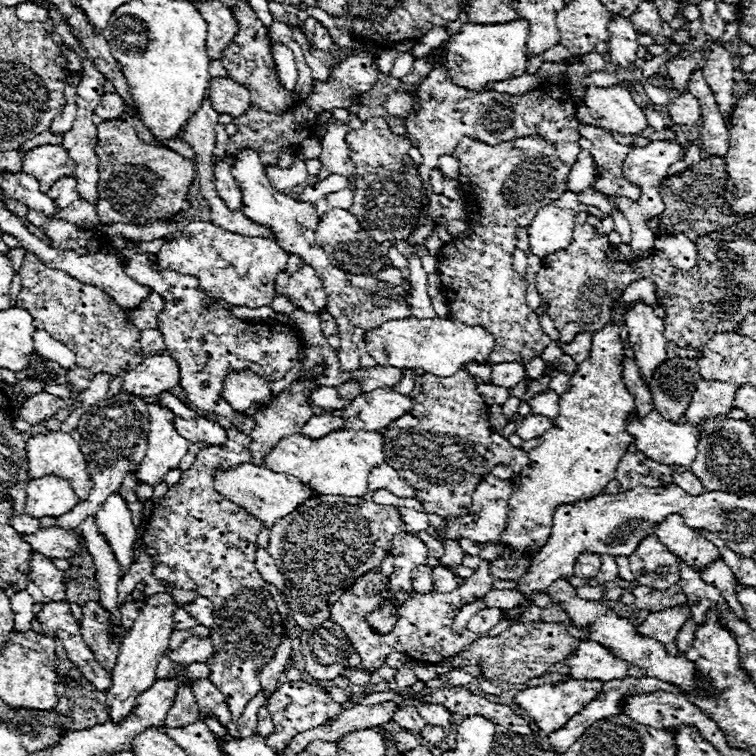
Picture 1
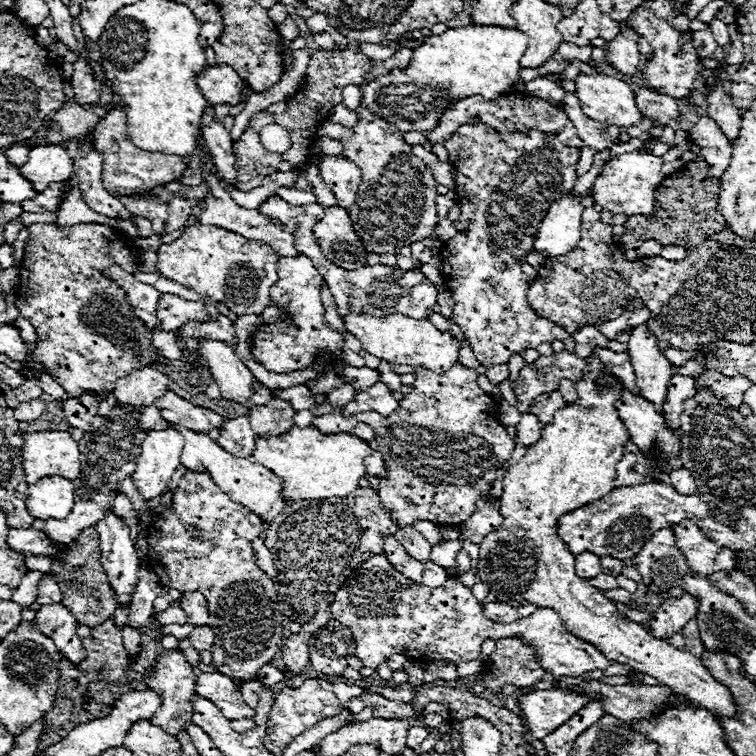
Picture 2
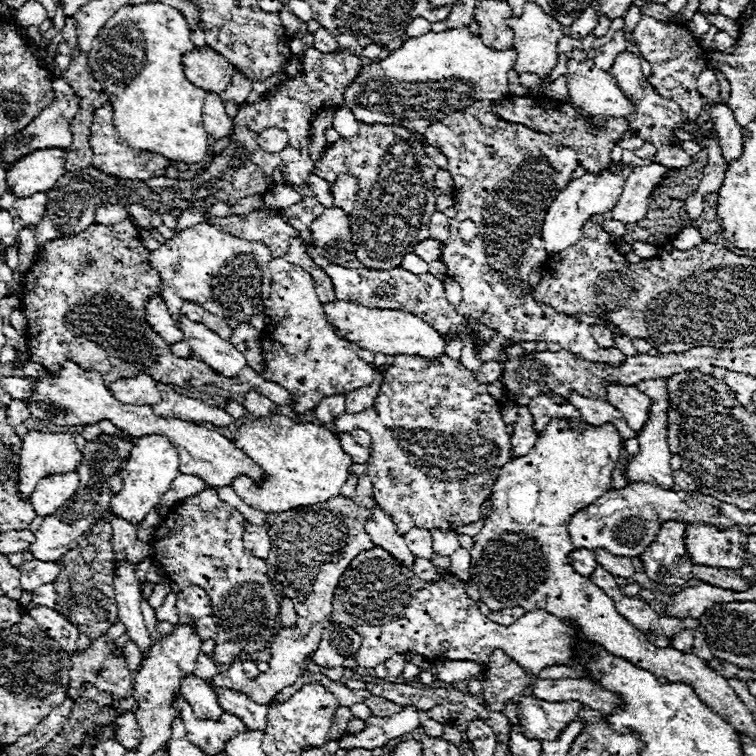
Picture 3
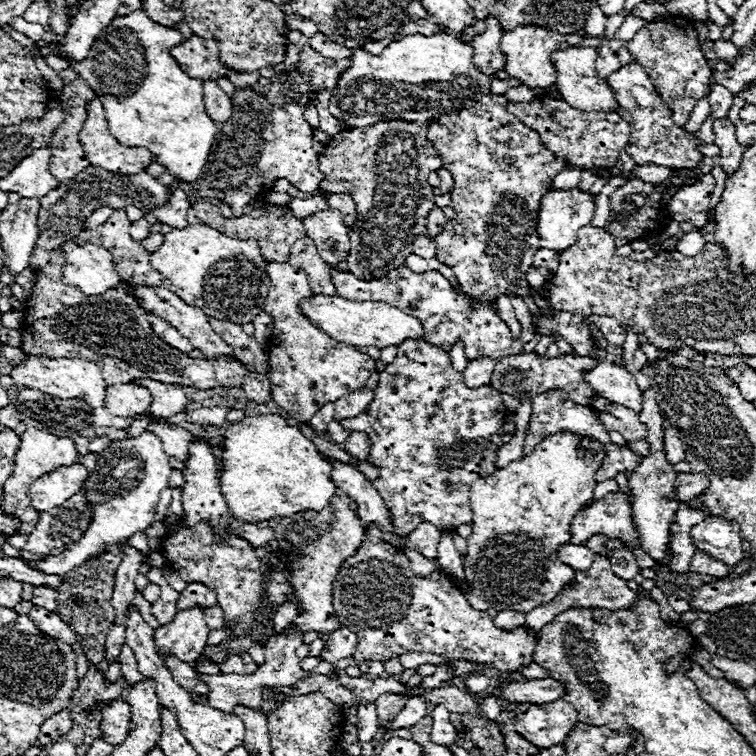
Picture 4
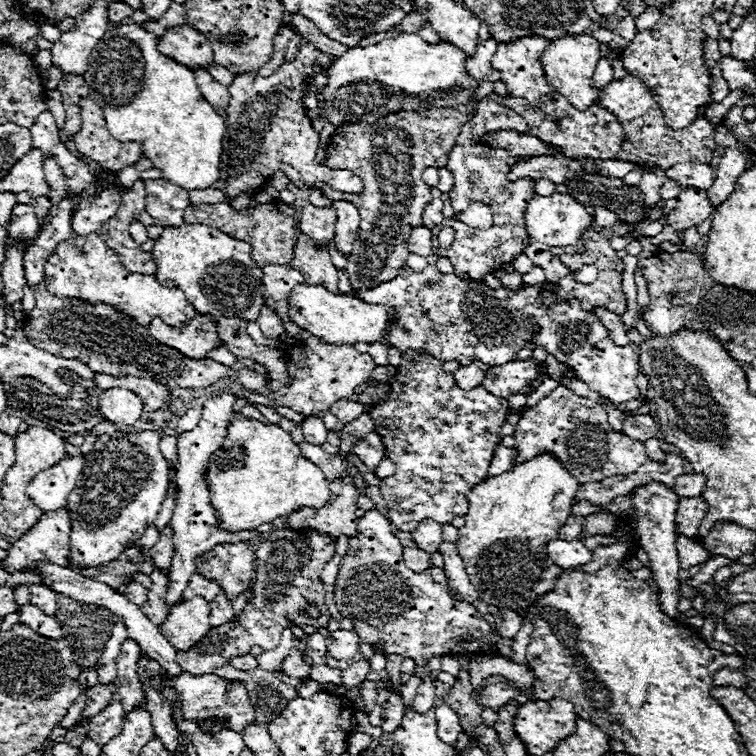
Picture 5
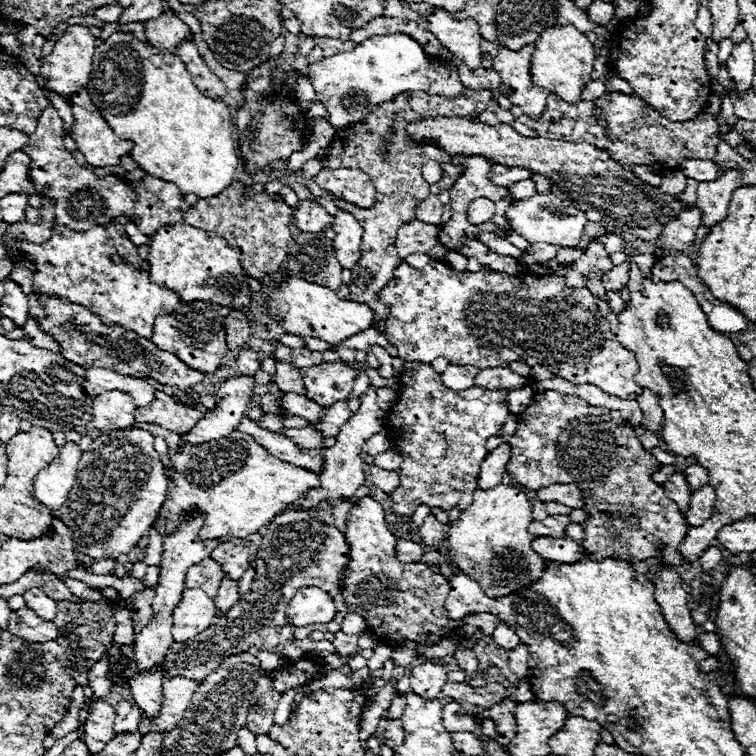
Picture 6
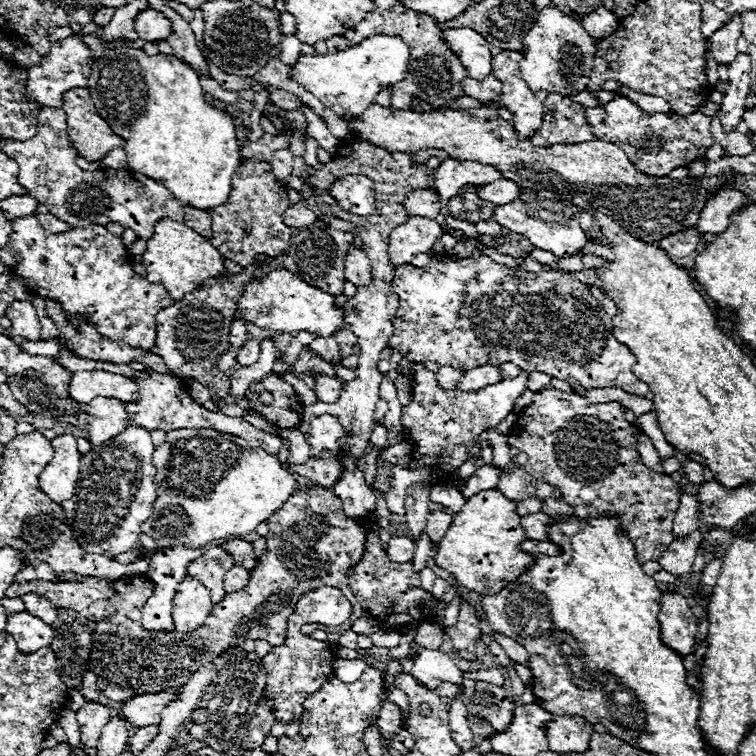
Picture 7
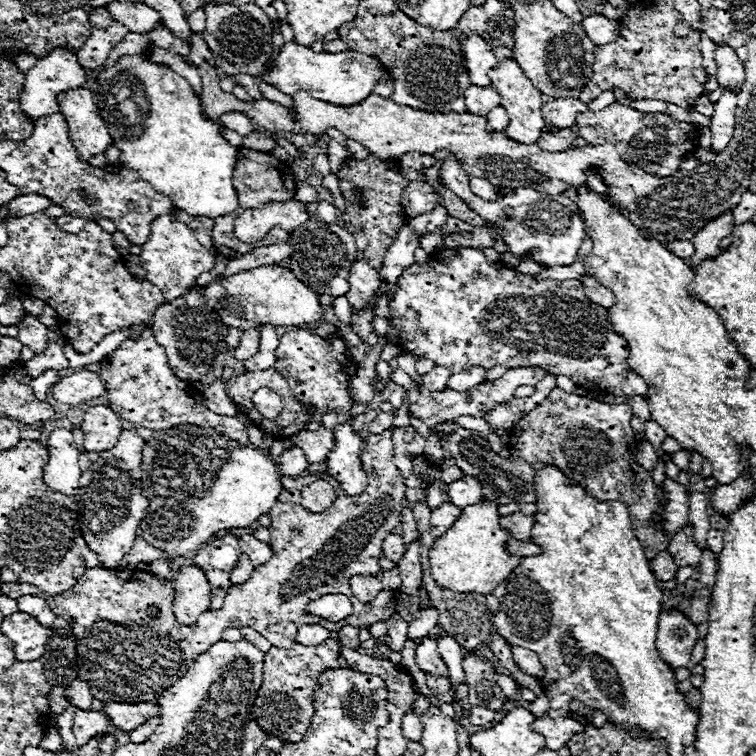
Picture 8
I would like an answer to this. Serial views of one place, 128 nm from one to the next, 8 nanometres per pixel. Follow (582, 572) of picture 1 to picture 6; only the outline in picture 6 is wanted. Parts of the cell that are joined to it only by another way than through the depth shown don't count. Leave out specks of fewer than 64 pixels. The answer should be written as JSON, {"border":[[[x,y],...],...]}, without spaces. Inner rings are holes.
{"border":[[[536,538],[532,542],[532,548],[544,556],[544,560],[560,562],[560,564],[574,564],[584,558],[584,548],[580,542],[572,538],[564,540],[552,540],[552,538]]]}

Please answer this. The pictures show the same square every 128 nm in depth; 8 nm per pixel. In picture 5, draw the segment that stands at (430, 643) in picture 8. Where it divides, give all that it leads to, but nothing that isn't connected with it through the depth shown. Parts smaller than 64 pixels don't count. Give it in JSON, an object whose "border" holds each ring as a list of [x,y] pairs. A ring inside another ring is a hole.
{"border":[[[424,678],[424,682],[420,684],[410,708],[418,714],[424,714],[428,712],[432,706],[434,706],[434,698],[436,698],[436,692],[434,692],[434,680],[432,678]]]}

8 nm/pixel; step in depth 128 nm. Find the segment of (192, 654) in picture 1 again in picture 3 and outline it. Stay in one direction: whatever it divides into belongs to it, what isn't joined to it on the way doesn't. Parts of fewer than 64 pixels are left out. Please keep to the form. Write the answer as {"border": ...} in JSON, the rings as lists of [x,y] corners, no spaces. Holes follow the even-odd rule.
{"border":[[[204,616],[200,620],[194,622],[194,632],[198,634],[198,638],[202,642],[214,638],[218,634],[218,628],[216,628],[216,622],[214,622],[214,616]]]}

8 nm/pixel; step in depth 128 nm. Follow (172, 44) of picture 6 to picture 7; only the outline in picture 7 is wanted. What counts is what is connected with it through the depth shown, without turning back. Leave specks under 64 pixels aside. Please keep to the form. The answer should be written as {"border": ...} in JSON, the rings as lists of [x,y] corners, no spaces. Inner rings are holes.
{"border":[[[146,10],[136,18],[136,32],[142,40],[146,42],[156,42],[156,40],[166,40],[172,32],[172,22],[156,10]]]}

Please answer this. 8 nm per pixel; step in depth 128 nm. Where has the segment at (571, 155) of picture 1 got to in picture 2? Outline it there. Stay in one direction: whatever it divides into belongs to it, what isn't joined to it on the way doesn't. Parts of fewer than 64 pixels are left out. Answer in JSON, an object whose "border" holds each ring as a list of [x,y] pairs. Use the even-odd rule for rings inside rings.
{"border":[[[476,122],[476,124],[464,124],[460,126],[450,140],[444,142],[450,164],[456,170],[456,196],[458,204],[462,208],[462,214],[456,222],[458,232],[462,232],[468,226],[466,234],[456,234],[440,248],[440,260],[442,260],[442,274],[446,280],[446,286],[452,290],[454,298],[454,310],[452,320],[460,326],[464,332],[464,338],[470,342],[478,362],[486,368],[496,364],[506,364],[510,356],[520,354],[528,348],[538,348],[540,344],[554,340],[562,340],[566,344],[566,350],[572,352],[574,340],[572,336],[552,324],[546,318],[538,318],[532,310],[532,306],[526,300],[526,290],[530,282],[522,274],[522,262],[530,250],[534,250],[534,232],[544,218],[544,212],[560,200],[562,196],[570,194],[576,182],[576,162],[580,156],[580,150],[574,146],[566,146],[562,142],[556,142],[548,136],[544,136],[538,130],[524,130],[514,132],[512,136],[500,136],[496,130]]]}

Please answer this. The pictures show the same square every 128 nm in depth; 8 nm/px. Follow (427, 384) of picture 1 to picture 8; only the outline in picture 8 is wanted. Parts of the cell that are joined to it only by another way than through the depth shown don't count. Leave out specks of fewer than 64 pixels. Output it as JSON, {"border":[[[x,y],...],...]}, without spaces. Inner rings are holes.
{"border":[[[526,366],[526,368],[510,368],[502,378],[494,380],[494,382],[484,382],[468,392],[456,392],[456,390],[444,390],[444,392],[430,392],[424,386],[418,388],[418,400],[410,406],[410,414],[414,418],[418,418],[420,422],[424,422],[432,432],[436,432],[436,426],[442,422],[450,422],[456,420],[460,416],[476,416],[476,418],[484,418],[490,410],[494,410],[498,404],[506,404],[508,400],[512,400],[514,390],[518,386],[534,386],[544,378],[544,370],[536,368],[536,366]]]}

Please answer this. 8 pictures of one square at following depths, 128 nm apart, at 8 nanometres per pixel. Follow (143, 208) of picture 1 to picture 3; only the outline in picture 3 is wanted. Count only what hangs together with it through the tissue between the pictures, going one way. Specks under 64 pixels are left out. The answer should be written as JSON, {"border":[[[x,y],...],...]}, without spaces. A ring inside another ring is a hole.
{"border":[[[104,104],[102,108],[96,110],[94,124],[92,124],[92,152],[96,152],[92,166],[98,168],[100,172],[114,176],[118,180],[148,180],[154,176],[164,176],[166,168],[172,164],[164,156],[156,152],[146,152],[146,150],[134,150],[120,142],[116,126],[114,126],[114,110],[110,104]]]}

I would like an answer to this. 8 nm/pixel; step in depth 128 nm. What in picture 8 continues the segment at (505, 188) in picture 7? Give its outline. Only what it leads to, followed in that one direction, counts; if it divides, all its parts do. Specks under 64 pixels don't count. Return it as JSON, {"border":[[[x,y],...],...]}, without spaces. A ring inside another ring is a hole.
{"border":[[[470,176],[469,178],[470,190],[472,194],[480,196],[482,200],[488,200],[488,202],[496,202],[502,198],[502,194],[498,192],[498,186],[490,184],[488,180],[484,178],[478,178],[478,176]]]}

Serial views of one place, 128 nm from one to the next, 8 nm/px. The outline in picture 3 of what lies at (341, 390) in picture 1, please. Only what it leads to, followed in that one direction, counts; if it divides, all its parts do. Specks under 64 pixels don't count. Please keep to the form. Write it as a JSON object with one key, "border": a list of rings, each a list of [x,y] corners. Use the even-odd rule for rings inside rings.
{"border":[[[334,394],[334,396],[326,396],[320,400],[320,404],[314,410],[314,416],[322,422],[322,424],[330,424],[336,416],[340,416],[344,412],[344,394]]]}

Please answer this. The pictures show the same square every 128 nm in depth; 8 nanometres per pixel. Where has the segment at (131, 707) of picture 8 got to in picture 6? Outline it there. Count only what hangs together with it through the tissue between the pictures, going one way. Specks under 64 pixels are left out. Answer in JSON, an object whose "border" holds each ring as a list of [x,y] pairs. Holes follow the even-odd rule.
{"border":[[[182,676],[168,678],[162,686],[162,692],[164,692],[162,712],[152,722],[156,726],[160,726],[162,730],[172,730],[182,720],[186,708],[190,708],[192,696],[194,696],[198,684],[200,682],[188,680],[188,678],[182,678]]]}

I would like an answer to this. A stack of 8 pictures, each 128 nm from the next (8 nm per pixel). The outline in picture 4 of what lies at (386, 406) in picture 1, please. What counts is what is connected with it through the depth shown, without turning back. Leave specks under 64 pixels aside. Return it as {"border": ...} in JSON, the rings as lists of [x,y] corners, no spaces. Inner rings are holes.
{"border":[[[360,388],[340,400],[336,400],[336,420],[344,420],[344,418],[352,418],[358,416],[360,412],[364,412],[368,408],[368,404],[372,402],[374,394],[368,388]]]}

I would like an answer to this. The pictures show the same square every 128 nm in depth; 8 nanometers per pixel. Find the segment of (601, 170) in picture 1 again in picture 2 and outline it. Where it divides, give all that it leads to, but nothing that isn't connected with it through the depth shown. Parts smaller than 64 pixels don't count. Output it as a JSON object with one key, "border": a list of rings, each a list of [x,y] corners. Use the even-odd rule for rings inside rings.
{"border":[[[566,94],[562,100],[562,108],[564,112],[568,112],[568,118],[572,120],[572,124],[578,130],[578,136],[584,140],[586,146],[594,148],[596,152],[602,152],[606,148],[610,148],[612,144],[618,144],[618,134],[620,130],[616,126],[606,126],[600,122],[594,122],[592,118],[588,118],[582,108],[580,102],[574,94]]]}

